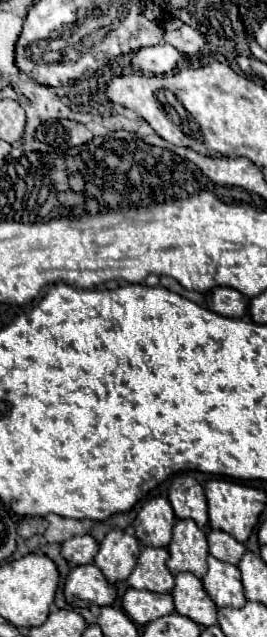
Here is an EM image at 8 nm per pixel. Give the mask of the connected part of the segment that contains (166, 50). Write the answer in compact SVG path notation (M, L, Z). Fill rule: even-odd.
M163 41L159 45L139 49L133 55L131 65L133 65L133 69L139 69L139 73L163 75L163 73L175 71L179 59L181 59L181 53L175 47L171 47L169 43Z

